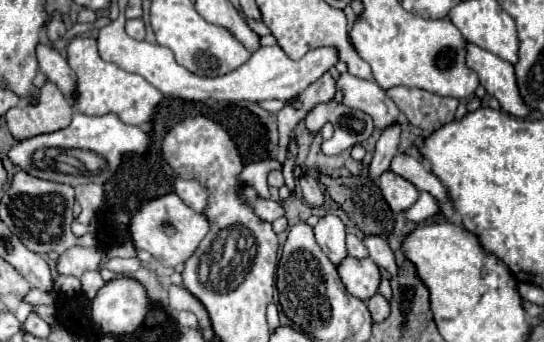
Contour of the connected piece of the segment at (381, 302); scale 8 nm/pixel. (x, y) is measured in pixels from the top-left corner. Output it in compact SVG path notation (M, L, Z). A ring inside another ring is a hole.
M374 294L370 300L368 300L368 308L370 308L370 314L372 314L372 320L374 322L384 322L384 318L388 318L388 300L380 294Z

